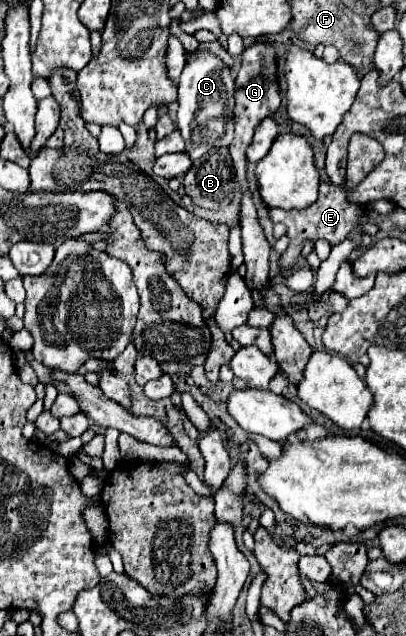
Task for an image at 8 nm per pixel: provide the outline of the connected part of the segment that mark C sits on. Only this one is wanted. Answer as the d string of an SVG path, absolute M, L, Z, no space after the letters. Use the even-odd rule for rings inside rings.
M192 52L186 68L180 76L178 86L178 130L186 142L186 154L190 160L198 160L212 148L228 146L234 136L234 74L228 70L220 58L208 52Z

